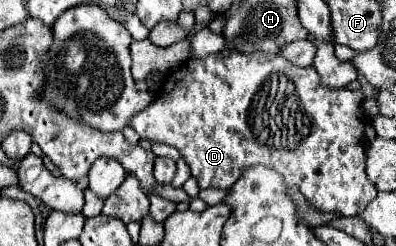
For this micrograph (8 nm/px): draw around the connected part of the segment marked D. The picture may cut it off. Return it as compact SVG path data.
M267 53L209 55L205 59L189 59L181 67L169 71L153 103L131 117L129 125L137 129L141 139L167 143L181 151L189 161L191 173L201 189L227 189L237 181L237 173L245 165L263 163L277 169L291 189L299 189L305 199L319 211L337 211L343 217L355 217L377 195L375 185L365 173L365 111L363 91L329 89L321 83L313 65L297 67L285 57Z

